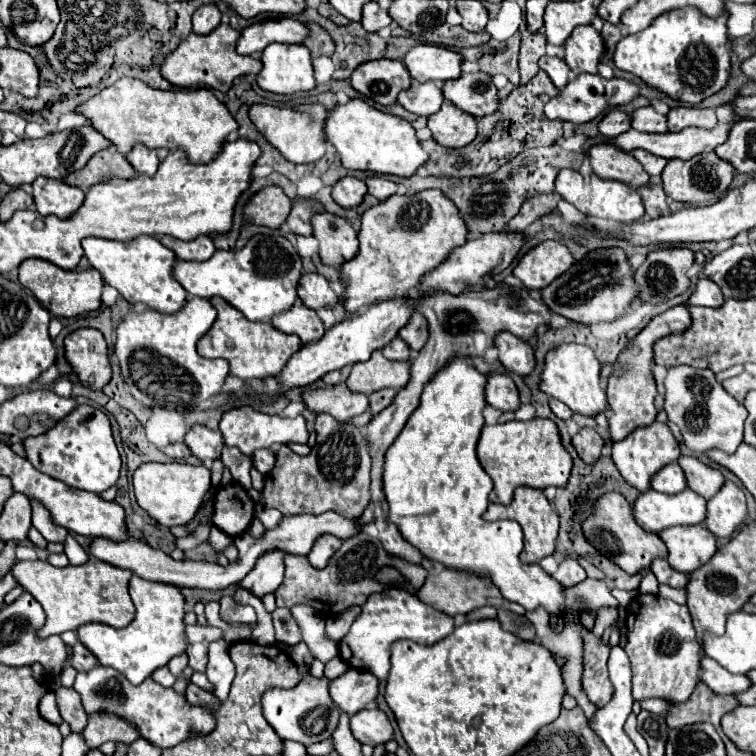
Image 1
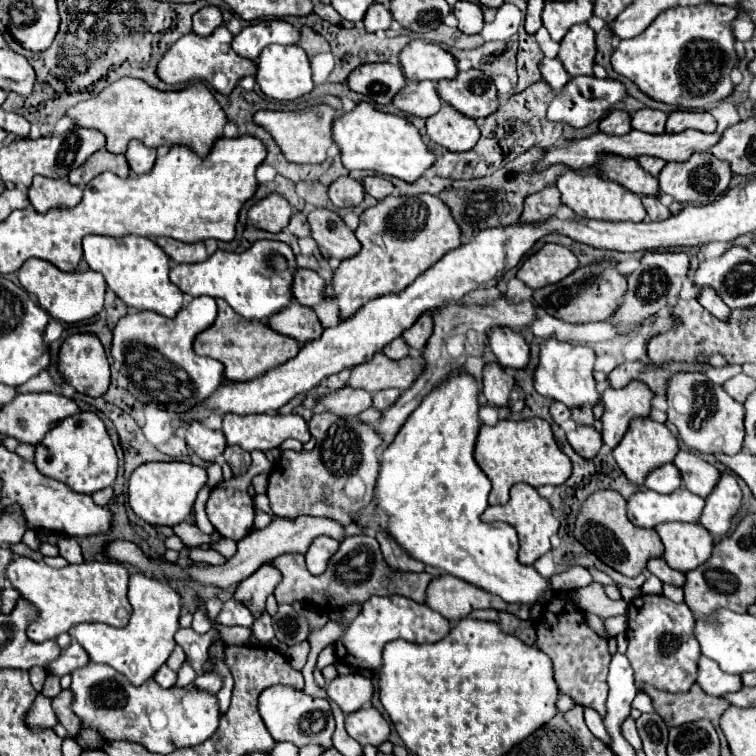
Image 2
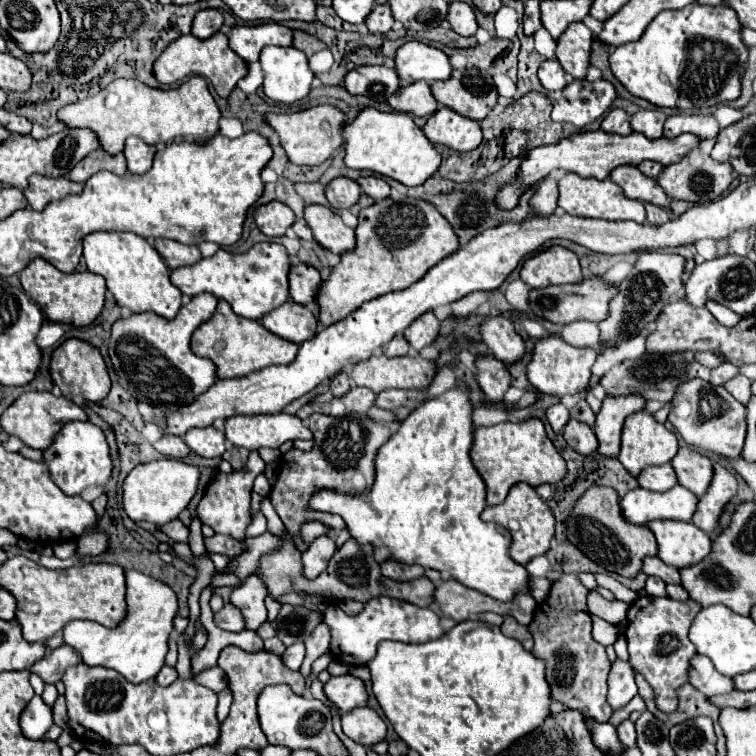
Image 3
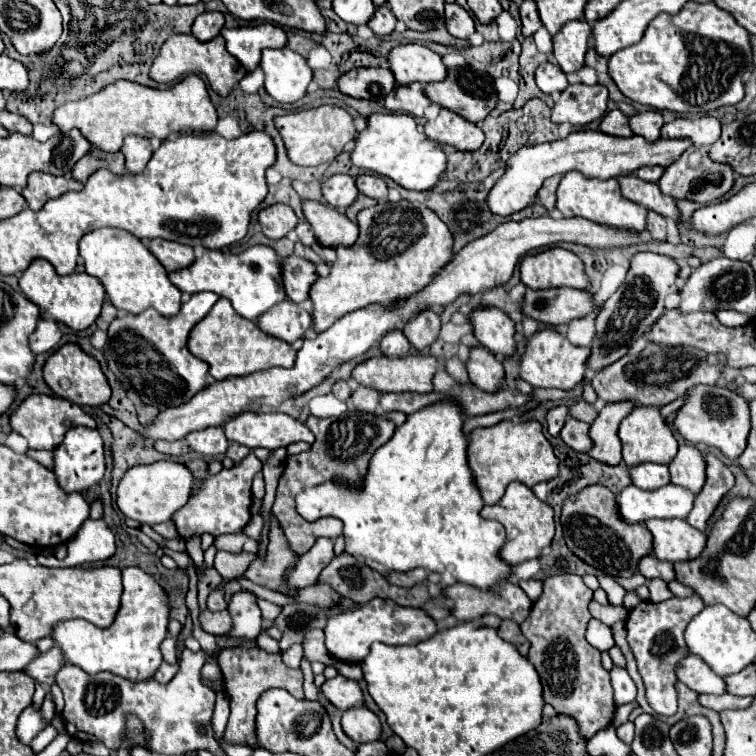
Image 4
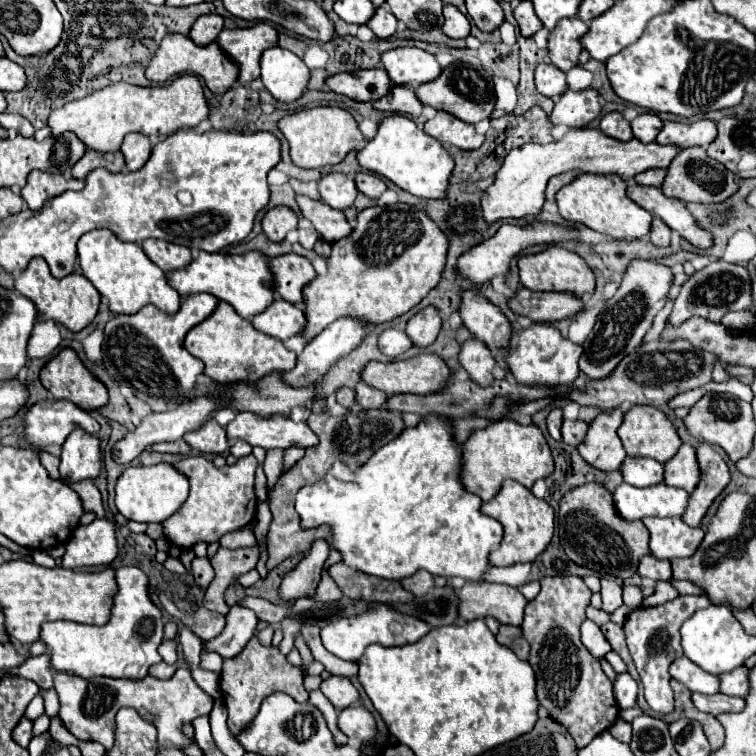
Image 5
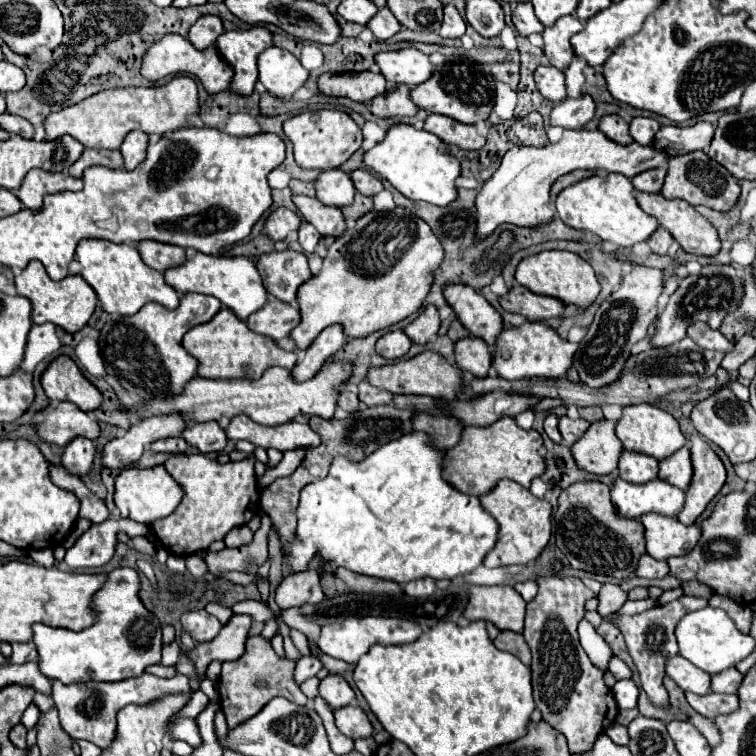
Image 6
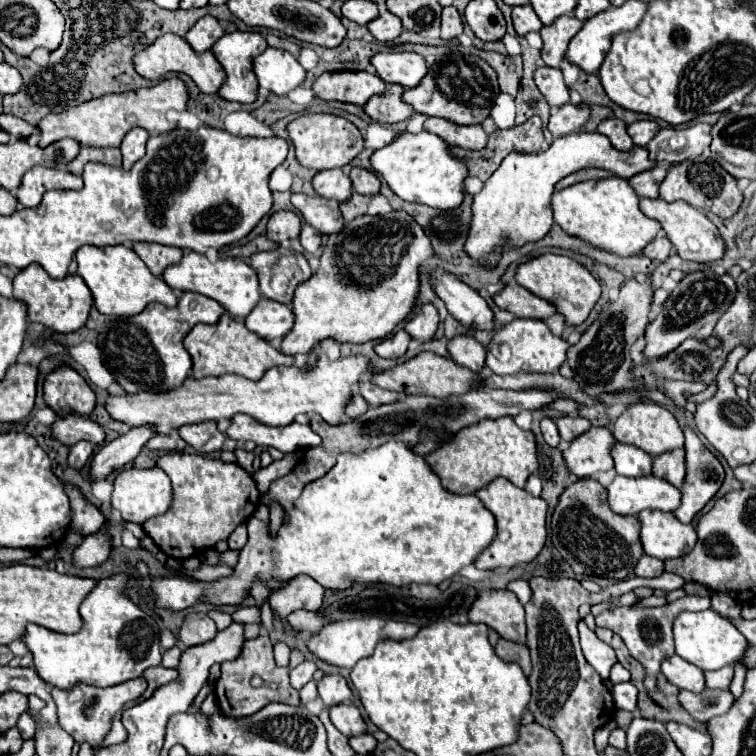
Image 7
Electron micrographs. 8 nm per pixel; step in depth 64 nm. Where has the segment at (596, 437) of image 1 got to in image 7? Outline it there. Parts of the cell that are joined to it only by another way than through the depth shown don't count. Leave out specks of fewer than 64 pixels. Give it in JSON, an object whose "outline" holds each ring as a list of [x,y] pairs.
{"outline":[[[562,416],[562,418],[556,420],[556,426],[558,426],[558,432],[560,432],[562,440],[564,440],[564,442],[570,442],[570,440],[574,440],[576,436],[584,434],[586,430],[590,430],[592,424],[590,424],[586,418],[582,418],[582,416],[576,416],[576,418],[572,418],[572,416]]]}

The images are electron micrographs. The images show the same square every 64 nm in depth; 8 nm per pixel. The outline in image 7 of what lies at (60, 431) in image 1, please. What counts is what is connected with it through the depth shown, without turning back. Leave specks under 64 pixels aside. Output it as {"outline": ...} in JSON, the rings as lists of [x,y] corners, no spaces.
{"outline":[[[78,442],[74,446],[70,446],[70,456],[68,456],[68,462],[72,468],[80,470],[88,464],[90,456],[94,454],[94,446],[90,442]]]}

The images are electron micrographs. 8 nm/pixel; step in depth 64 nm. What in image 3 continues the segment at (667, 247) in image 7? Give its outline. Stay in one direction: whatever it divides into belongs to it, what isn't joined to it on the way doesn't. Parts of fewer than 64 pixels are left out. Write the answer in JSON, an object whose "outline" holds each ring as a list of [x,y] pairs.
{"outline":[[[646,204],[646,222],[650,226],[662,226],[668,222],[668,212],[662,208],[656,208],[654,204]]]}

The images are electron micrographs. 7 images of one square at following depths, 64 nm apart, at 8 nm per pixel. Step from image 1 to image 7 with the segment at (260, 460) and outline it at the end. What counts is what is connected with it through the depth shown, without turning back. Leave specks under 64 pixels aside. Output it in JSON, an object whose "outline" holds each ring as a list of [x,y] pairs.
{"outline":[[[168,452],[156,460],[156,466],[162,468],[172,482],[172,504],[168,512],[146,520],[142,528],[168,558],[186,560],[212,548],[220,540],[228,540],[234,528],[246,522],[260,504],[260,492],[252,476],[238,464],[202,454]]]}

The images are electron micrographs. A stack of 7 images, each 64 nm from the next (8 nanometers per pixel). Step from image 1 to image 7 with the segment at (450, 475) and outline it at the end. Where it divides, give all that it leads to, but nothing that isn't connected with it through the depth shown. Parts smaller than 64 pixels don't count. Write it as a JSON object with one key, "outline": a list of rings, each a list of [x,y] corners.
{"outline":[[[388,442],[364,454],[340,454],[334,468],[322,478],[310,482],[294,506],[286,512],[286,520],[272,536],[270,524],[258,518],[248,520],[248,542],[238,554],[234,572],[228,578],[216,582],[196,582],[180,576],[154,576],[150,590],[158,608],[180,612],[192,608],[196,602],[208,602],[212,606],[240,606],[248,596],[256,580],[264,582],[268,590],[280,590],[288,580],[298,574],[314,578],[320,586],[332,592],[344,592],[354,584],[440,584],[446,578],[458,574],[460,568],[472,564],[476,556],[492,542],[496,532],[494,516],[476,494],[452,494],[446,492],[428,468],[422,456],[416,456],[406,444]]]}

